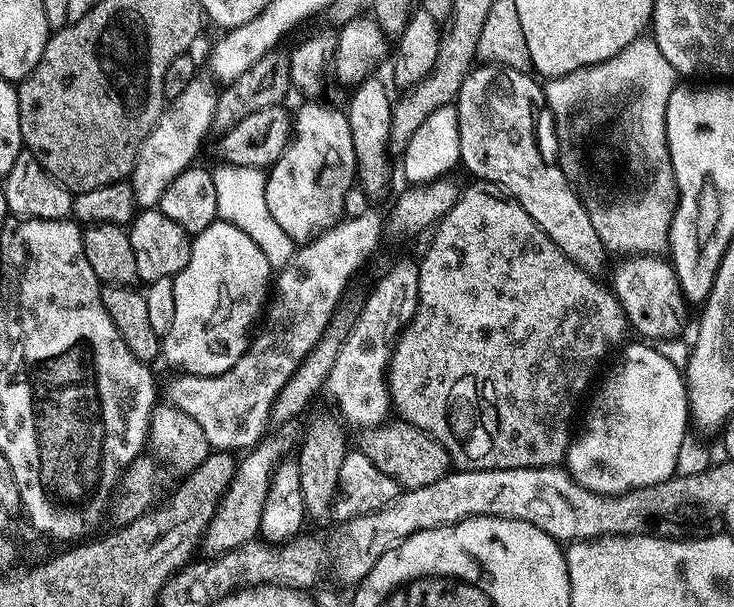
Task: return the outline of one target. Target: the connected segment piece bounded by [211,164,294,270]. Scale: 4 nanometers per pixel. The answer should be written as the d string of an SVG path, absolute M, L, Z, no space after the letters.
M224 164L211 169L214 178L214 190L218 193L217 217L248 234L257 244L259 250L266 254L266 262L274 270L279 270L288 265L284 256L292 258L294 241L278 222L274 222L274 214L270 214L270 206L266 206L266 176L261 169L251 166L238 166L237 164Z

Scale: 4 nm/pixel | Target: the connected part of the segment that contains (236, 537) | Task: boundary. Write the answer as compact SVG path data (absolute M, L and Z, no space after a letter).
M261 440L255 448L243 453L244 460L242 456L237 463L233 480L224 492L208 528L204 531L202 543L206 551L212 552L211 554L232 552L238 546L248 544L259 537L262 506L266 502L266 494L272 481L272 475L268 473L268 464L272 464L272 456L276 456L276 452L285 455L283 450L276 448L276 442L266 444Z

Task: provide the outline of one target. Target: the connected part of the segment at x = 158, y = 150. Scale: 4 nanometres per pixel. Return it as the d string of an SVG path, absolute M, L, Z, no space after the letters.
M197 74L190 86L186 86L186 90L178 94L178 98L170 101L160 113L158 122L152 127L150 134L146 134L130 177L137 205L141 209L155 208L159 205L166 186L170 186L170 182L174 182L174 178L178 178L182 170L193 167L195 160L192 159L199 154L208 131L213 131L218 88L213 77L208 76Z

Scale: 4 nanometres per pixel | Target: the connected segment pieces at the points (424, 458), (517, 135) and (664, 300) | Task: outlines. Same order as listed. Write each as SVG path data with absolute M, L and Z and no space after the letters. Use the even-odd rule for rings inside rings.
M393 422L377 426L367 433L362 444L362 451L368 455L370 462L382 470L401 489L430 486L430 482L438 482L450 471L450 457L433 436L427 436L422 429L407 422Z
M476 66L469 72L468 77L462 82L462 90L454 101L457 110L458 134L461 135L461 165L473 172L475 179L480 182L498 184L507 195L538 222L540 229L557 244L568 258L584 272L600 274L604 268L606 249L590 222L590 214L580 199L572 183L563 174L560 166L547 160L540 153L540 144L536 141L536 115L540 112L540 104L545 103L544 89L531 80L528 72L519 72L513 68L499 66Z
M632 254L616 268L610 287L620 299L624 313L628 315L629 325L641 332L641 337L656 342L659 336L676 336L683 322L686 302L680 295L680 284L671 263L656 254ZM649 336L649 337L648 337Z

